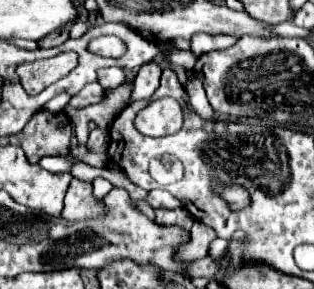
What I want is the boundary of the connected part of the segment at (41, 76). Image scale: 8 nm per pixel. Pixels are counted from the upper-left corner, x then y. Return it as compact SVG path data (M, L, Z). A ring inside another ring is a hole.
M66 51L50 59L32 61L32 63L20 63L16 67L16 73L25 91L34 96L41 93L46 86L62 79L70 69L78 65L76 53Z

